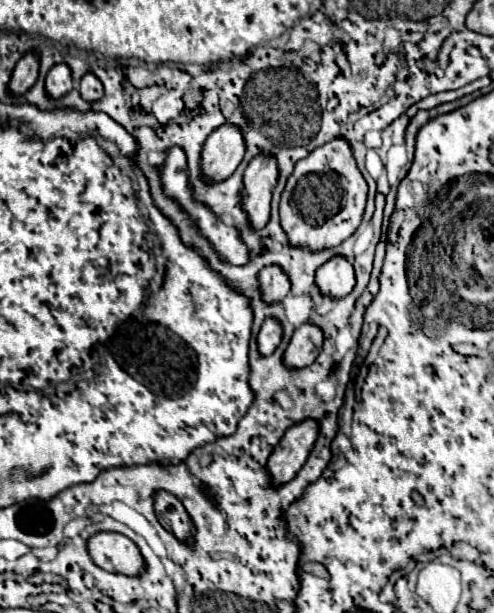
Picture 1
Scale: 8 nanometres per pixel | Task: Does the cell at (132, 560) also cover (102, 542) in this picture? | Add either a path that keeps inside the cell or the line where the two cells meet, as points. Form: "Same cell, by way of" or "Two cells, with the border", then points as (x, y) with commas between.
Same cell, by way of (116, 553)

